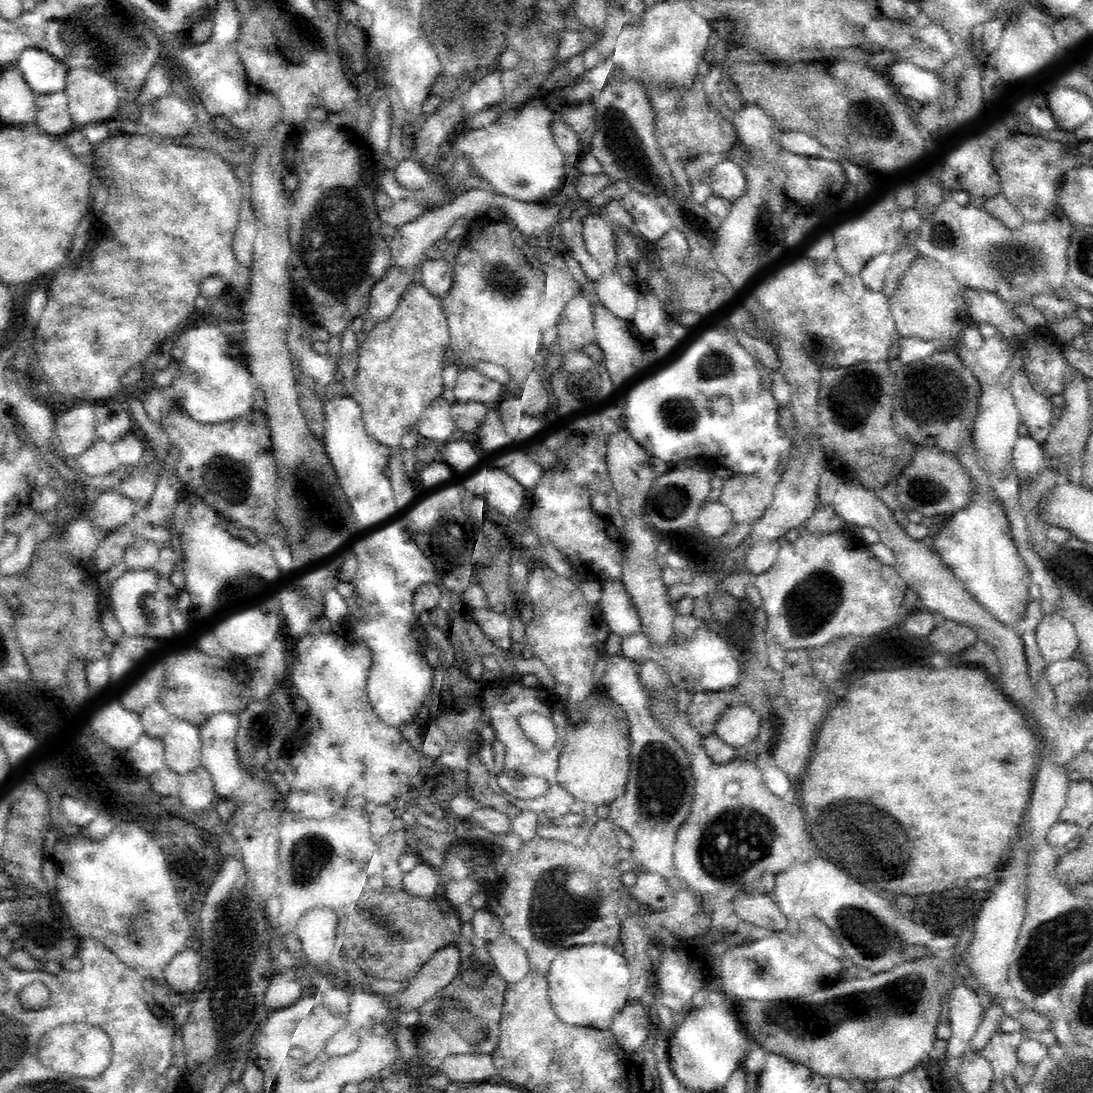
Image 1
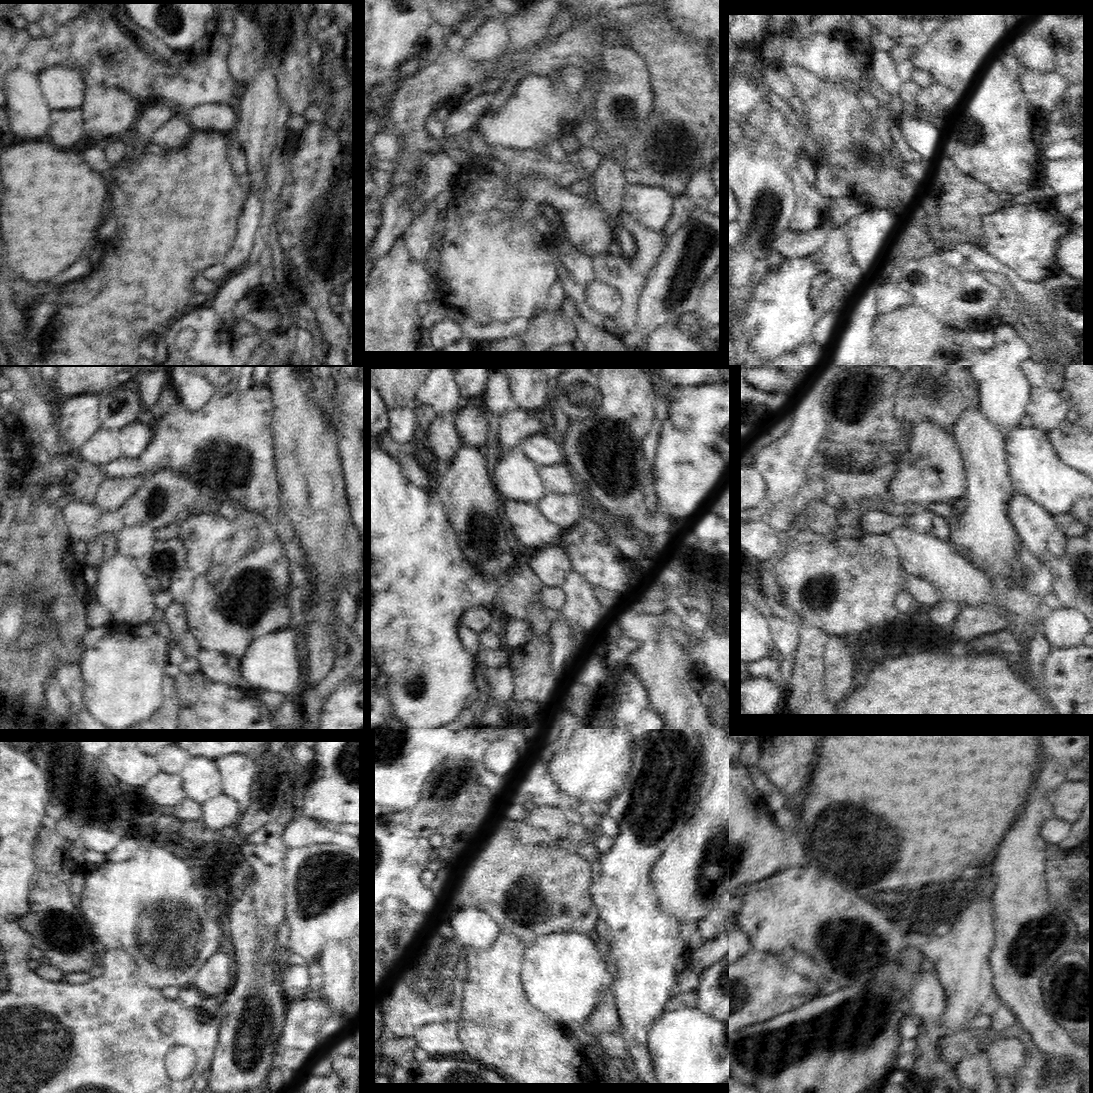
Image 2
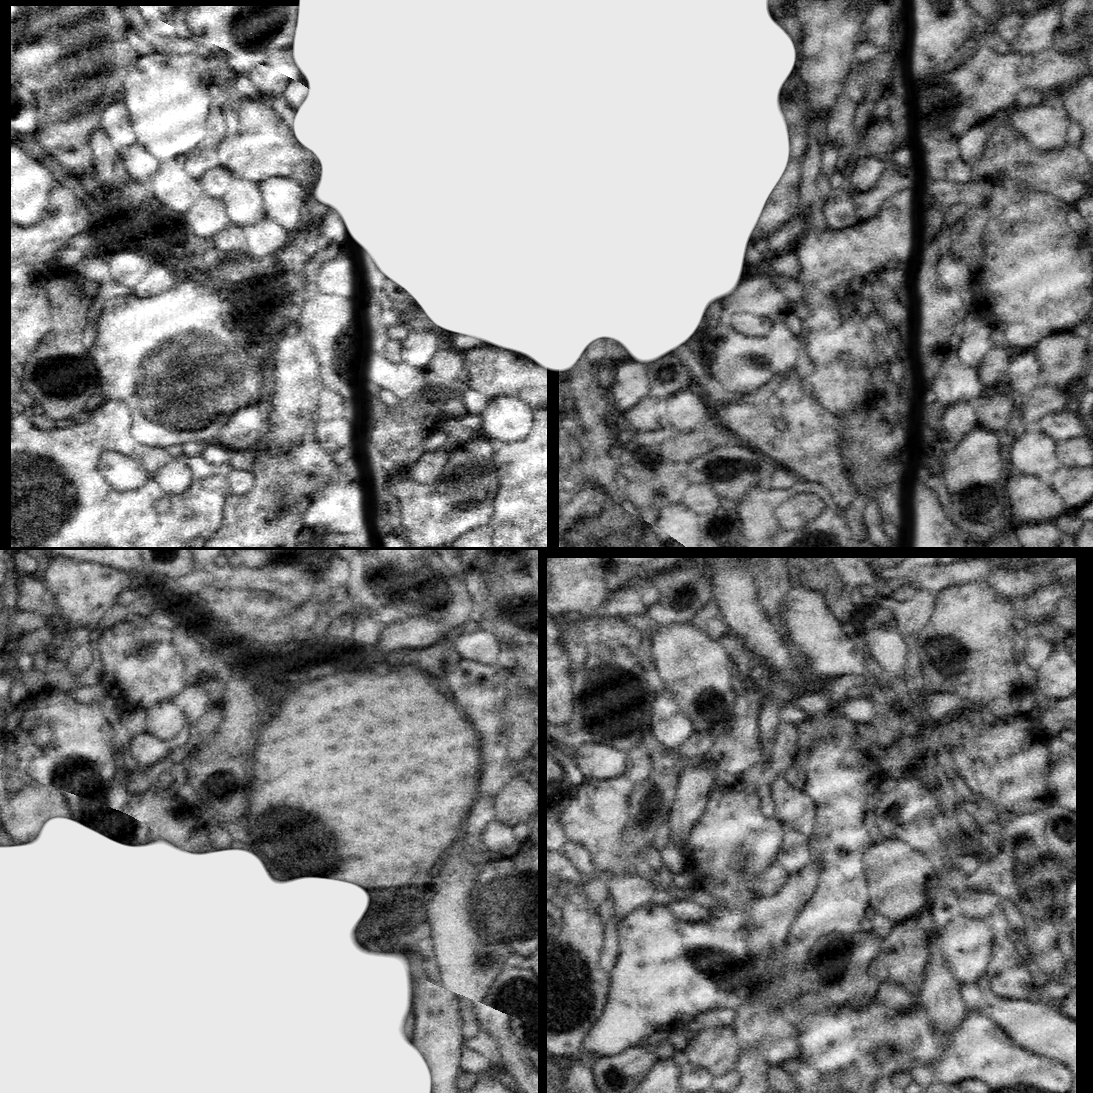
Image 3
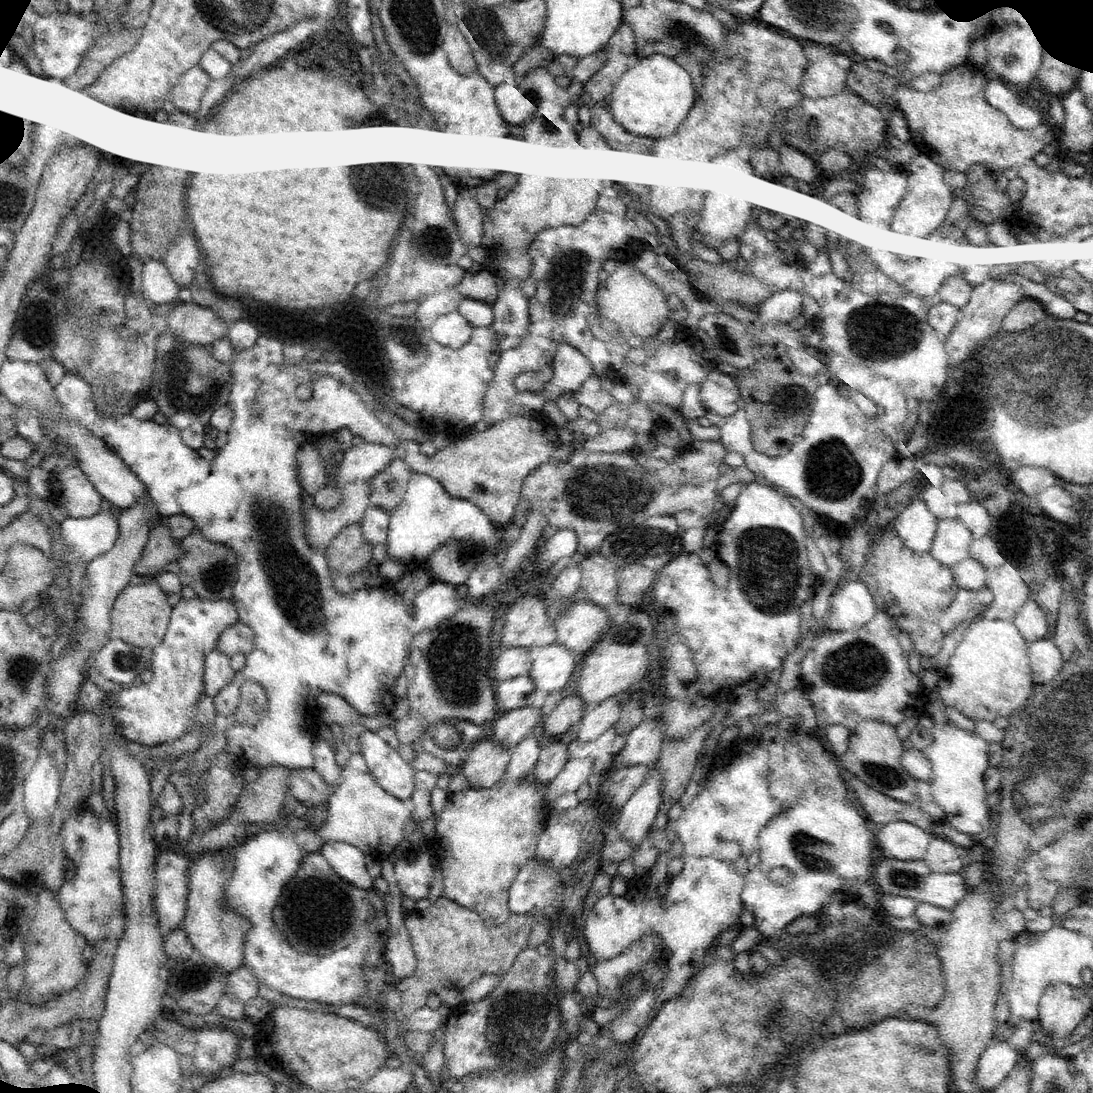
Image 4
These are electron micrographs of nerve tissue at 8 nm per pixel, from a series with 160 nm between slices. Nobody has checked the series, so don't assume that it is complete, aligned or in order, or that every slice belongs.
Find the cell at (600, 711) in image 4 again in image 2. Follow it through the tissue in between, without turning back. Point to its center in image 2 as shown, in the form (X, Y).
(444, 437)

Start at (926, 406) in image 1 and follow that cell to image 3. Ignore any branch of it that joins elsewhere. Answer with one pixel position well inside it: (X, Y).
(905, 951)

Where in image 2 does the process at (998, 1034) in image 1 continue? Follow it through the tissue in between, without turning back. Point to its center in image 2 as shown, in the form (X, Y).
(975, 1072)

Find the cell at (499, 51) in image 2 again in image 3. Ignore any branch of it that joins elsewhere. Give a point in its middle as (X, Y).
(1038, 36)

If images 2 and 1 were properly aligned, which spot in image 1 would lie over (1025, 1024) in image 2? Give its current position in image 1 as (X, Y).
(1049, 1036)

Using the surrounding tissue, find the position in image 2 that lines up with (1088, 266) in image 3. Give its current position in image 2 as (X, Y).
(550, 261)

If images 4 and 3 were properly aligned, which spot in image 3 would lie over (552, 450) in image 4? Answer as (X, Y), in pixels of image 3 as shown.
(27, 642)

